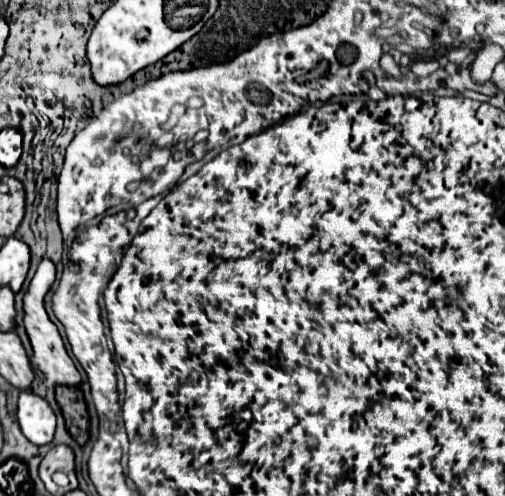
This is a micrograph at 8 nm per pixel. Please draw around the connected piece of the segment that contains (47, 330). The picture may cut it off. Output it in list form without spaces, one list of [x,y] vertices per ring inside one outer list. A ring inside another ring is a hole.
[[[43,257],[33,279],[31,279],[31,283],[29,283],[29,289],[23,297],[23,303],[25,303],[23,323],[25,323],[27,335],[29,335],[29,341],[31,341],[31,347],[33,347],[33,361],[39,367],[39,371],[45,375],[45,379],[51,381],[51,383],[57,383],[57,385],[79,385],[81,375],[79,375],[73,359],[67,355],[63,339],[61,339],[57,327],[51,323],[51,319],[45,311],[45,305],[43,305],[45,293],[51,289],[53,281],[55,281],[55,265],[47,257]]]

